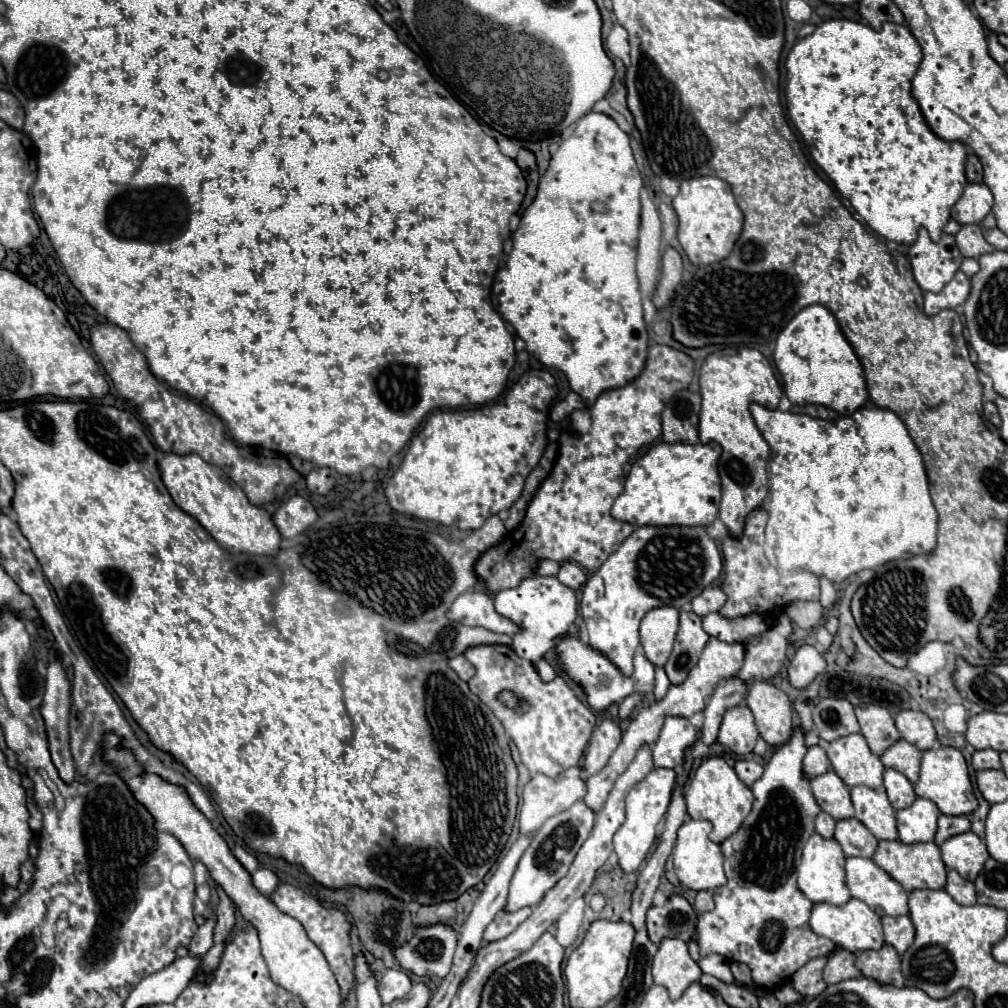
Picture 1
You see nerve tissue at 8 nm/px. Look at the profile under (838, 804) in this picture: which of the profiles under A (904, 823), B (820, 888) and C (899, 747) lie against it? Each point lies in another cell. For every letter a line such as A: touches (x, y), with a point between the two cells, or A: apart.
A: apart
B: apart
C: apart

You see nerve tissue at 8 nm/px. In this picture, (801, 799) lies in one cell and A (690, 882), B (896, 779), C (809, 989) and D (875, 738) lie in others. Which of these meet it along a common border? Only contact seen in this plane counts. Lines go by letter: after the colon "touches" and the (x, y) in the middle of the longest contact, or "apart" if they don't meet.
A: touches (723, 870)
B: apart
C: touches (805, 964)
D: apart

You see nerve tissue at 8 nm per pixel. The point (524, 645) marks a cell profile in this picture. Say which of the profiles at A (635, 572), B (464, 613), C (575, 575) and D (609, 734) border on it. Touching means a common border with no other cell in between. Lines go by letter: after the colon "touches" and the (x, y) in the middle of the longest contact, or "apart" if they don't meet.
A: touches (577, 605)
B: touches (506, 616)
C: touches (565, 584)
D: apart

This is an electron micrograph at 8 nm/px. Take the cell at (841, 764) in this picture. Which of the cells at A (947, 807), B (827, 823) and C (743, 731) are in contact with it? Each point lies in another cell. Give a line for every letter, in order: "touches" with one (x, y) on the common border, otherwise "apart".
A: apart
B: apart
C: apart

